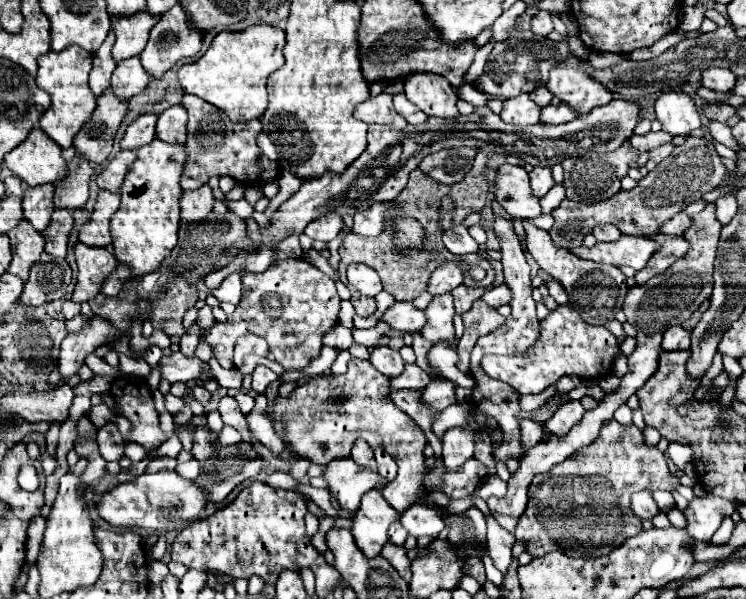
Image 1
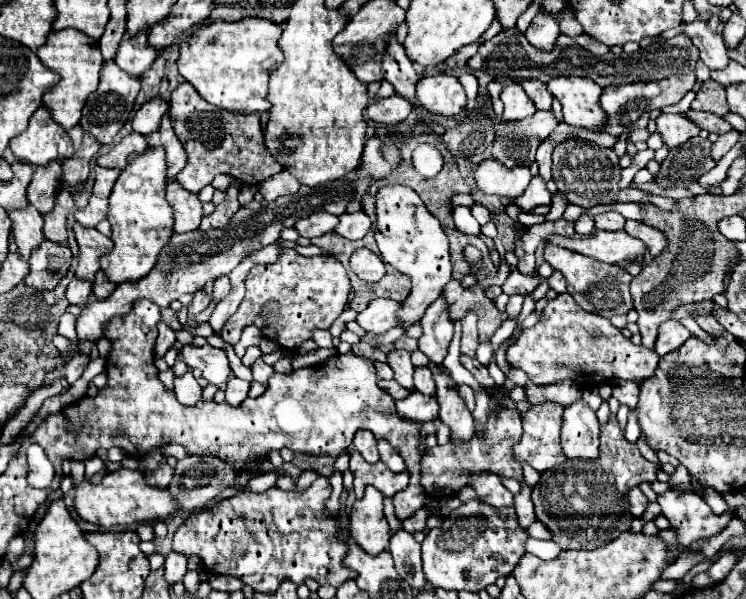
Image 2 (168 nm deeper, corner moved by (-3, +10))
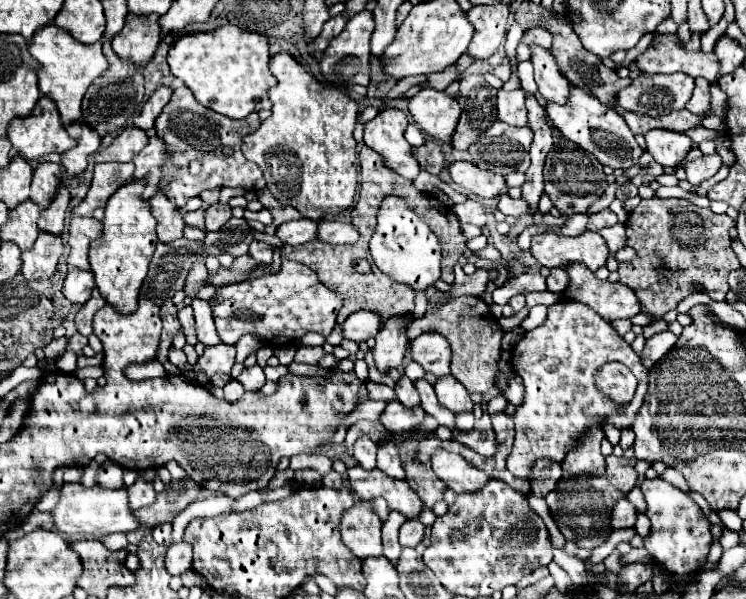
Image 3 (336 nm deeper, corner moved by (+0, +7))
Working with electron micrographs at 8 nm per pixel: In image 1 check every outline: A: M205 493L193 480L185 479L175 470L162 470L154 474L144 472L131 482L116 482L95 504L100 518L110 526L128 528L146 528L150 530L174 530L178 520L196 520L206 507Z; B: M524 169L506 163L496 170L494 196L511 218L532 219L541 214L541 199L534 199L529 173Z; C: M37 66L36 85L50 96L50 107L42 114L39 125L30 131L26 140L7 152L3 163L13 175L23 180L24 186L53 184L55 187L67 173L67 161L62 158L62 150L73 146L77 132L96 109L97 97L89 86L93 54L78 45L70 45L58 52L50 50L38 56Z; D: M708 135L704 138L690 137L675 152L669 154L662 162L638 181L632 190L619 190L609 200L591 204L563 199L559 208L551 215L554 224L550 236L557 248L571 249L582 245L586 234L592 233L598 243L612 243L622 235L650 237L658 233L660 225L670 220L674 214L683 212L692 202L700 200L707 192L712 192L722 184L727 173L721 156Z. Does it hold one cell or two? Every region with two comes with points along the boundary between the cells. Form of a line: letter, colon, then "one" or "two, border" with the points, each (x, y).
A: one
B: one
C: two, border (38, 125), (50, 137), (62, 149)
D: two, border (591, 232), (597, 224), (606, 222), (614, 225), (623, 234)

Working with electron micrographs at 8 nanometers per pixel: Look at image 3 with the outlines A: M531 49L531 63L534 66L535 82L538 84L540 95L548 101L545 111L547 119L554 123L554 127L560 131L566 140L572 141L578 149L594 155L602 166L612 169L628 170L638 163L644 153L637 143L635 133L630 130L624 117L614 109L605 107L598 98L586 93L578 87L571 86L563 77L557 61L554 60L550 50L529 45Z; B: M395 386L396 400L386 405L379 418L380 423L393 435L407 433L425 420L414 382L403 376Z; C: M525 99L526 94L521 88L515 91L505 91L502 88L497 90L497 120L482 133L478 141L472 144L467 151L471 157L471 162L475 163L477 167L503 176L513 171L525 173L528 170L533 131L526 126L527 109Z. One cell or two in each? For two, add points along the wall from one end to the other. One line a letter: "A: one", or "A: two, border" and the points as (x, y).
A: two, border (570, 85), (564, 104), (549, 102)
B: two, border (396, 400), (408, 408), (420, 406)
C: two, border (497, 120), (514, 126), (525, 126)

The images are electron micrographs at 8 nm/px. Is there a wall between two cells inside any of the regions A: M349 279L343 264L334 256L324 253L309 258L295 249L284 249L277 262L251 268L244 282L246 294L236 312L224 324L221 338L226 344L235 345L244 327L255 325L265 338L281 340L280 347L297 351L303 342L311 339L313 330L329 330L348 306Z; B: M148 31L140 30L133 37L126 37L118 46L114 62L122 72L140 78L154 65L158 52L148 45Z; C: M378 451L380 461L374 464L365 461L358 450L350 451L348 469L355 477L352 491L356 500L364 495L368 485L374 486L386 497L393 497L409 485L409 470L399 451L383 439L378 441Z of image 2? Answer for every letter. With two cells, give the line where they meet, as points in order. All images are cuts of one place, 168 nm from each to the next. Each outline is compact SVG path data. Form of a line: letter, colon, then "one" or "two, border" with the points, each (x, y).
A: one
B: one
C: two, border (380, 461), (396, 472), (405, 469)

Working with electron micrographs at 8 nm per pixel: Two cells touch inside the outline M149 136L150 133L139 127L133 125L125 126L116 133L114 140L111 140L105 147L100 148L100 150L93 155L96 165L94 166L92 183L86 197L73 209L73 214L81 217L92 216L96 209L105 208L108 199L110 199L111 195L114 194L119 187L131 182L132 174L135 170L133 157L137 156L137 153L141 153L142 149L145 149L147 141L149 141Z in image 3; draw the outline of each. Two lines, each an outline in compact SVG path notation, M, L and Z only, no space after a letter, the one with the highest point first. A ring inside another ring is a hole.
M125 126L116 133L114 140L93 155L94 161L95 163L133 162L133 157L145 149L149 136L150 133L139 127Z
M133 162L96 163L88 193L72 213L81 217L90 217L96 209L105 208L111 195L122 185L131 182L134 170Z

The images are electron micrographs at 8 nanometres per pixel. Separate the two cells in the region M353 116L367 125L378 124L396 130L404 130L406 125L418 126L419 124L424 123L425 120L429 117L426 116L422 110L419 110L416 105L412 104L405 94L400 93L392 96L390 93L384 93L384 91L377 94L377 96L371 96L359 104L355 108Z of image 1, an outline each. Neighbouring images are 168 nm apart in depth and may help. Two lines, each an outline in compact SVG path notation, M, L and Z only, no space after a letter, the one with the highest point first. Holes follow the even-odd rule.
M384 91L359 104L353 116L367 125L378 124L396 130L404 130L408 125L407 120L395 112L393 96Z
M395 94L393 96L393 105L395 108L395 112L398 112L400 116L403 116L405 120L407 120L408 125L418 126L425 122L425 120L429 117L419 110L416 105L412 104L408 97L405 94Z

